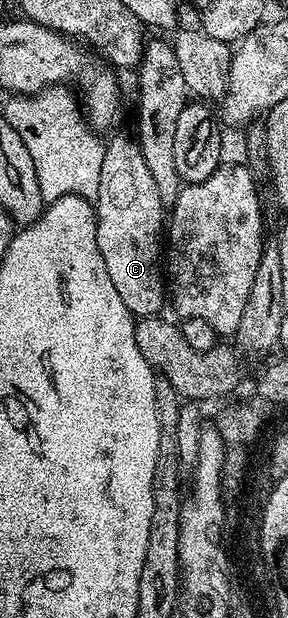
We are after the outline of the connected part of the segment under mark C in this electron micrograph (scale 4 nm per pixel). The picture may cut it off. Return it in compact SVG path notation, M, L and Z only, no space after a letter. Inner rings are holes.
M113 133L111 139L107 139L103 152L103 160L101 167L101 177L99 178L98 192L94 201L96 210L96 241L98 242L99 253L102 254L103 262L106 265L107 274L110 275L110 282L114 285L114 290L118 291L118 296L125 303L126 308L130 310L133 317L142 318L148 316L157 316L163 313L162 308L167 303L166 280L164 277L164 227L166 224L166 205L155 185L154 178L151 177L150 170L147 169L146 160L142 157L139 141L134 139L129 133L118 134Z

